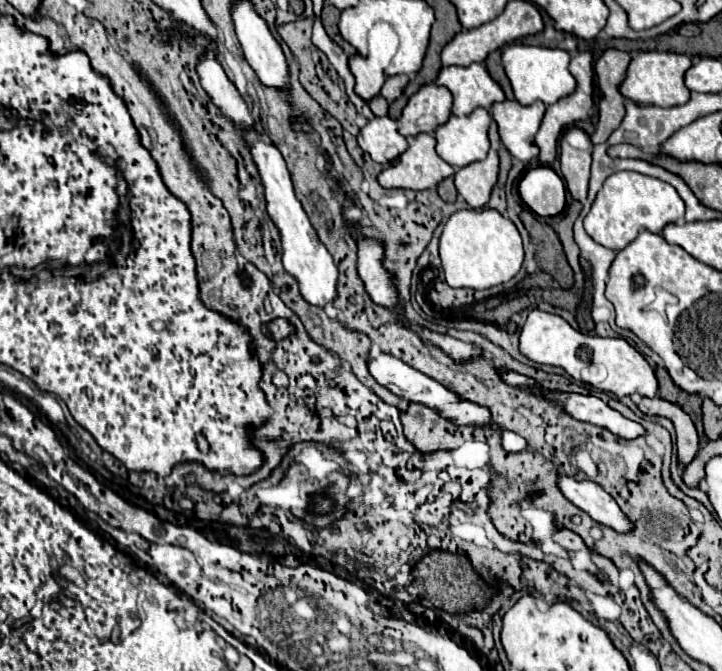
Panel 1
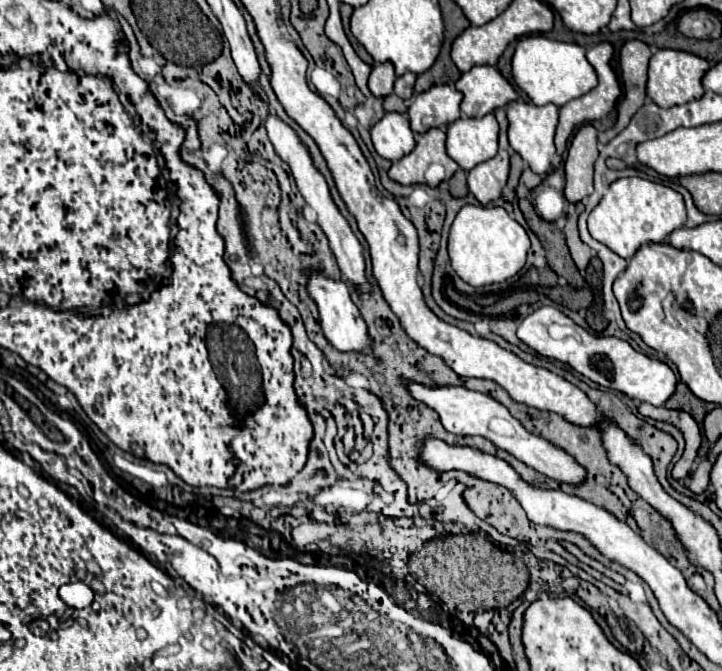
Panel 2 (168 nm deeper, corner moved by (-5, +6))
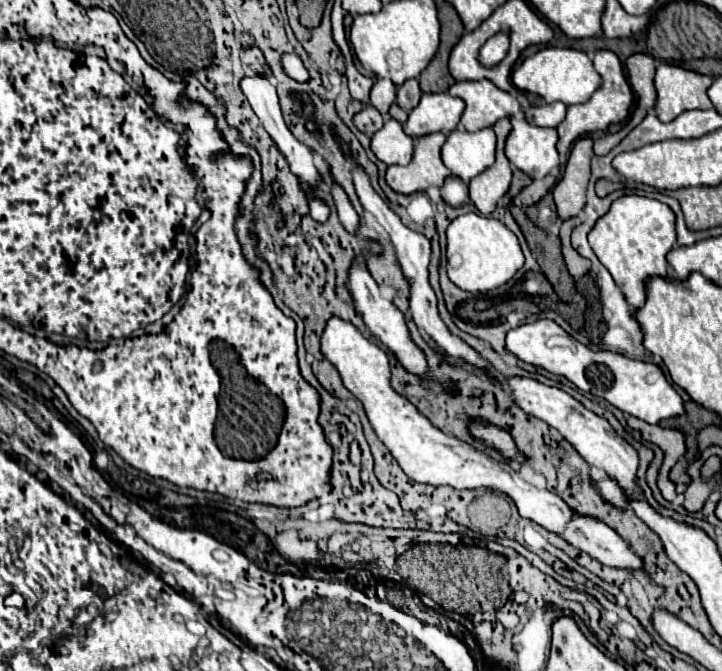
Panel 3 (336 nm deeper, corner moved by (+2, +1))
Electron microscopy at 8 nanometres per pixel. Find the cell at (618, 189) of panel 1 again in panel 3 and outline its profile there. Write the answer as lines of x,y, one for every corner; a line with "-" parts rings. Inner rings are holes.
627,195
617,199
609,213
597,221
593,231
589,233
589,243
597,255
597,259
607,267
607,271
613,275
617,287
625,295
625,301
629,307
639,309
645,303
647,297
647,285
645,281
649,277
663,277
671,281
667,267
667,251
675,245
675,213
647,197

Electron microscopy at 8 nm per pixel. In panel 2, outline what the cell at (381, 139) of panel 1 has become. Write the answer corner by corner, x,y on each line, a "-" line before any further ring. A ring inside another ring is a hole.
386,112
382,120
372,126
370,134
376,152
392,162
406,156
416,144
408,118
398,112

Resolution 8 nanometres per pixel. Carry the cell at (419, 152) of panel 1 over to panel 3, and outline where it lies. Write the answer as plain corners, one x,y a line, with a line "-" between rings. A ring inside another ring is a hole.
431,133
419,139
409,165
391,165
387,169
387,185
403,195
425,191
431,185
441,187
451,171
441,161
441,147
447,141
443,133

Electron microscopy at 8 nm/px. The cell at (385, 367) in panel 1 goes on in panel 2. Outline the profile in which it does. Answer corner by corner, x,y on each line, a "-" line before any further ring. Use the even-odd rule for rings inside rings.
406,380
406,390
410,390
412,398
416,398
418,402
436,410
442,420
442,426
448,432
460,434
460,436
484,436
490,442
494,442
498,448
510,452
512,456
516,456
530,468
538,470
540,474
544,474
556,482
564,482
570,486
582,486
582,478
586,478
586,470
582,470
582,466
578,466
578,462
574,458
570,458
570,454
566,454
562,448
550,444
542,436
528,432
508,412
508,408
502,406
500,402
496,402
494,398
490,398
482,392
468,390
466,386
434,386
434,384
428,386
428,384
414,382
414,380

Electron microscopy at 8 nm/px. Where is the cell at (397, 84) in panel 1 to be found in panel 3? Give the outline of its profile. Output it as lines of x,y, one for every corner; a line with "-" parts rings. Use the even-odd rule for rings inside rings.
409,79
407,83
397,87
397,105
405,111
411,111
417,107
419,99
421,99
421,89
419,89
419,81
417,79

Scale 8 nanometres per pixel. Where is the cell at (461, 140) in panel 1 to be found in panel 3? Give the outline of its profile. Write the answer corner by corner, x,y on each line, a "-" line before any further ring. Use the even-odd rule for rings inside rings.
455,129
443,145
443,163
453,175
469,183
495,163
495,141
493,129
483,129
477,133

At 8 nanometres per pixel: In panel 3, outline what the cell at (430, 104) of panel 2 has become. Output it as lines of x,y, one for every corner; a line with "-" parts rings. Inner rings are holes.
447,91
425,93
419,105
409,113
403,131
411,137
423,137
437,131
447,135
457,129
463,115
463,107
465,103
459,97
451,97

